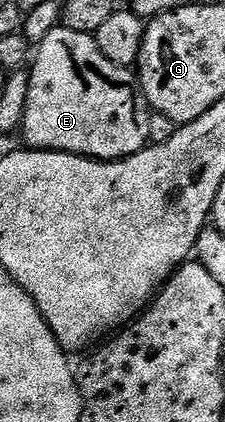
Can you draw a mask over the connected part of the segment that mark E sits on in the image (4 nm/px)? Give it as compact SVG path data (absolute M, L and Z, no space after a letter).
M61 24L58 25L52 32L48 32L48 36L44 36L42 42L37 43L36 57L33 59L28 73L30 75L28 104L24 108L24 120L22 121L20 138L26 141L23 143L25 143L29 149L55 150L61 154L79 154L85 158L97 158L99 162L114 162L117 158L127 158L136 152L140 152L150 142L150 137L148 136L148 120L150 119L151 111L142 108L142 111L138 114L138 102L140 106L140 87L135 71L120 64L112 64L112 60L108 60L104 57L100 52L98 40L95 35L85 34L84 32L72 32L72 28Z

